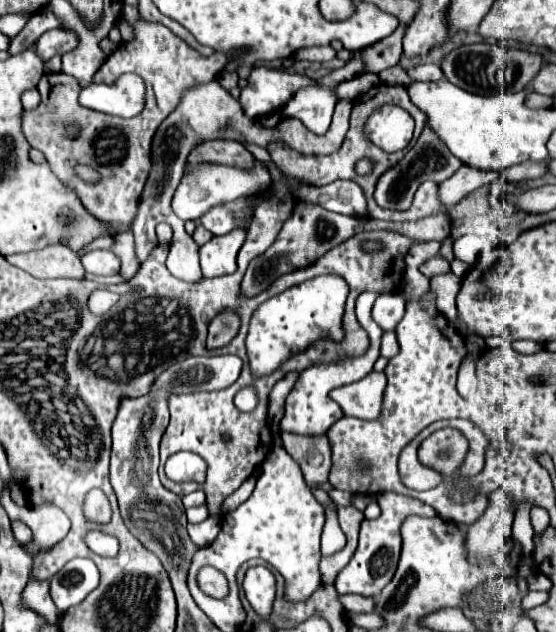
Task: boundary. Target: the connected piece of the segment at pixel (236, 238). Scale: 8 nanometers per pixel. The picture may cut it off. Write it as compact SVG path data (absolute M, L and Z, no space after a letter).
M235 229L235 233L213 237L203 247L199 247L203 275L219 277L219 275L235 273L237 253L245 243L245 237L247 237L247 229Z

